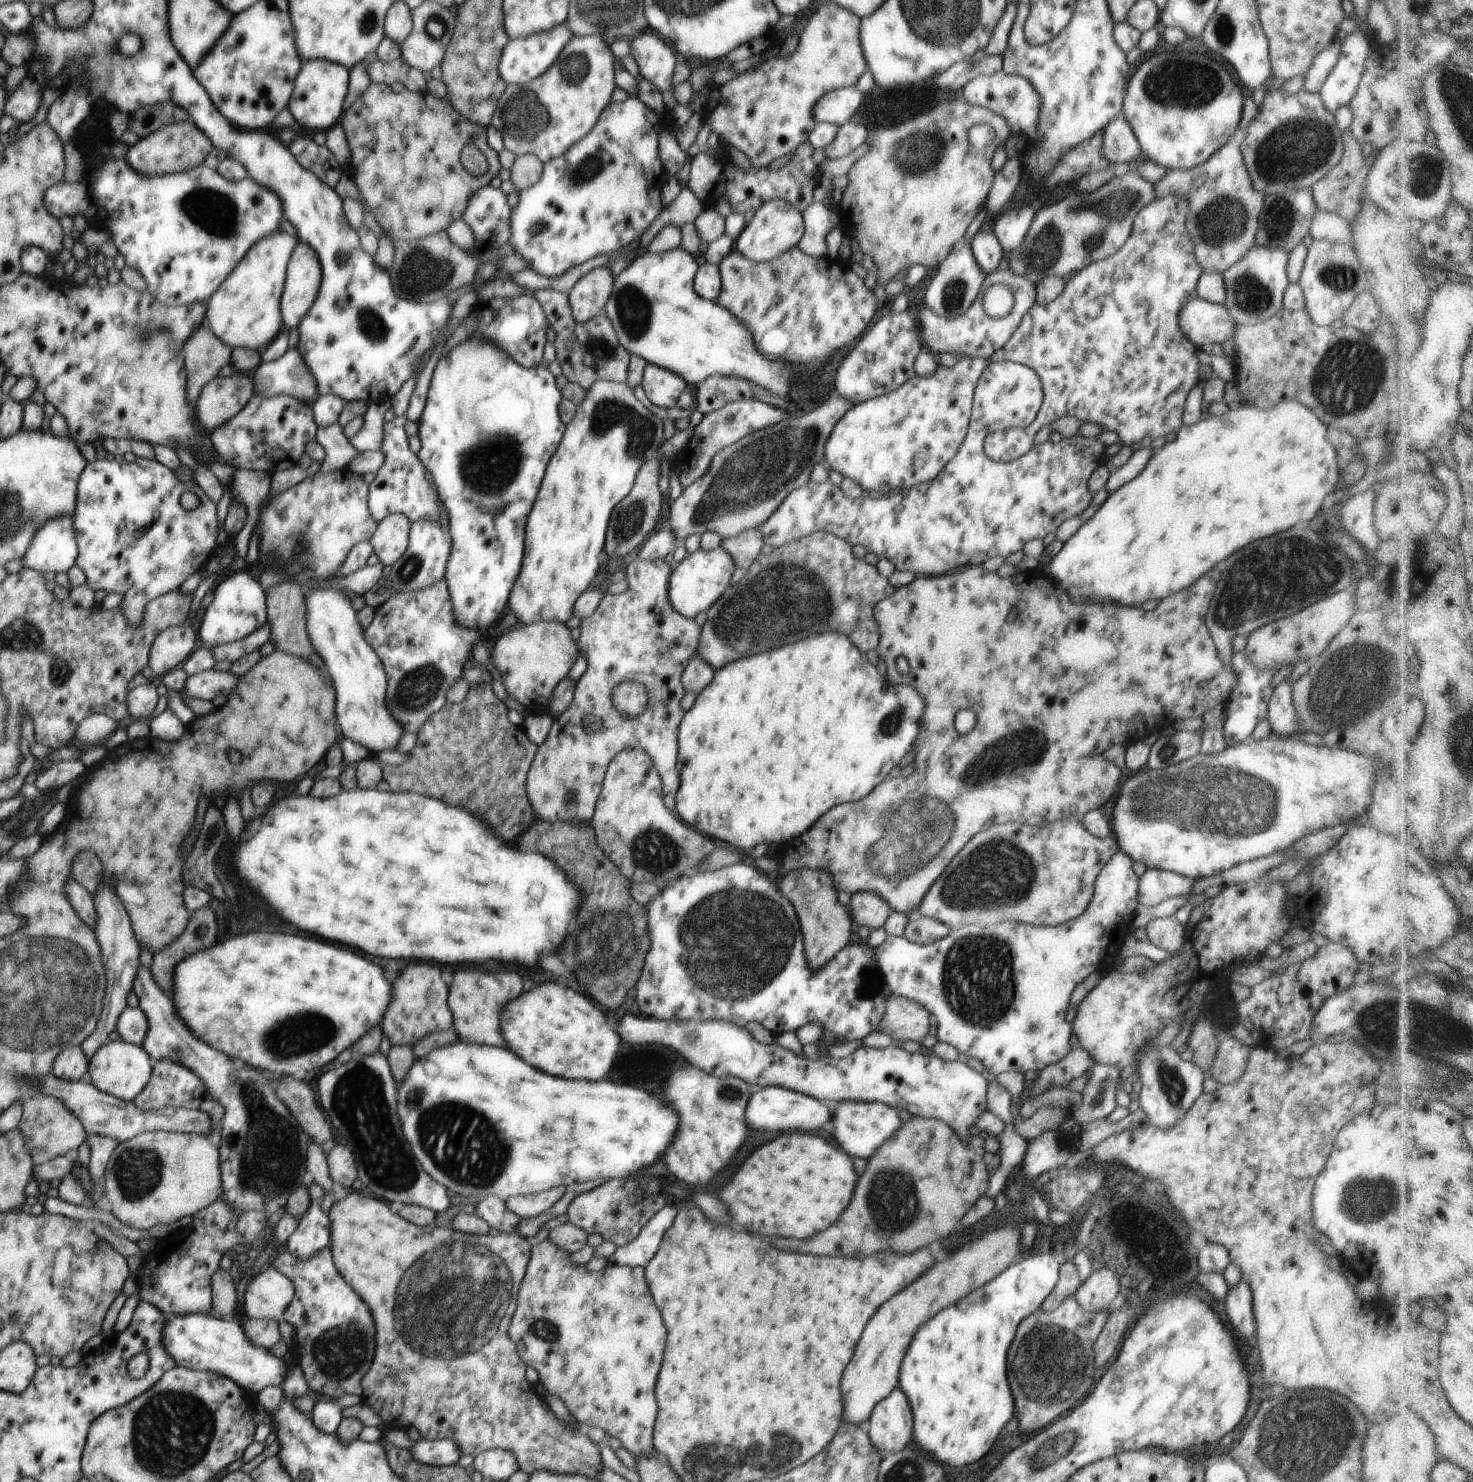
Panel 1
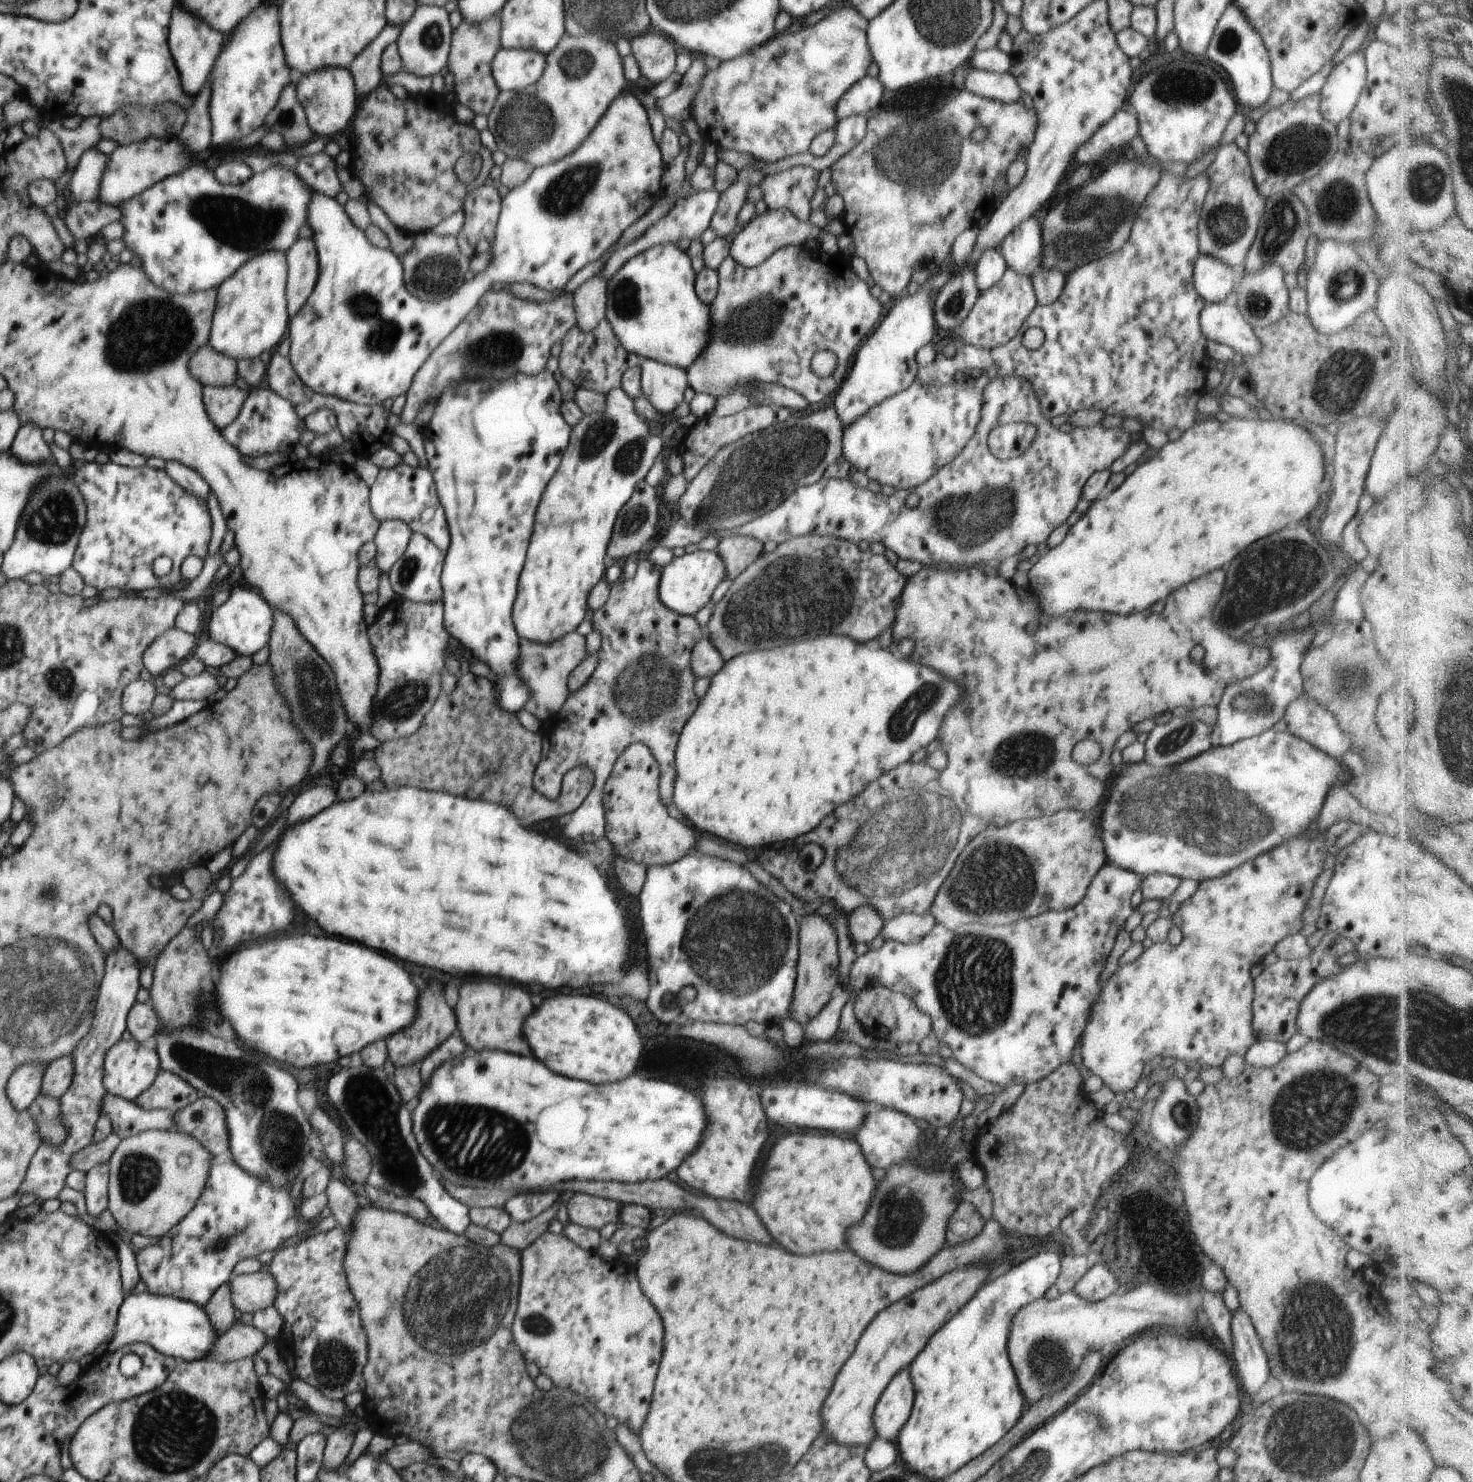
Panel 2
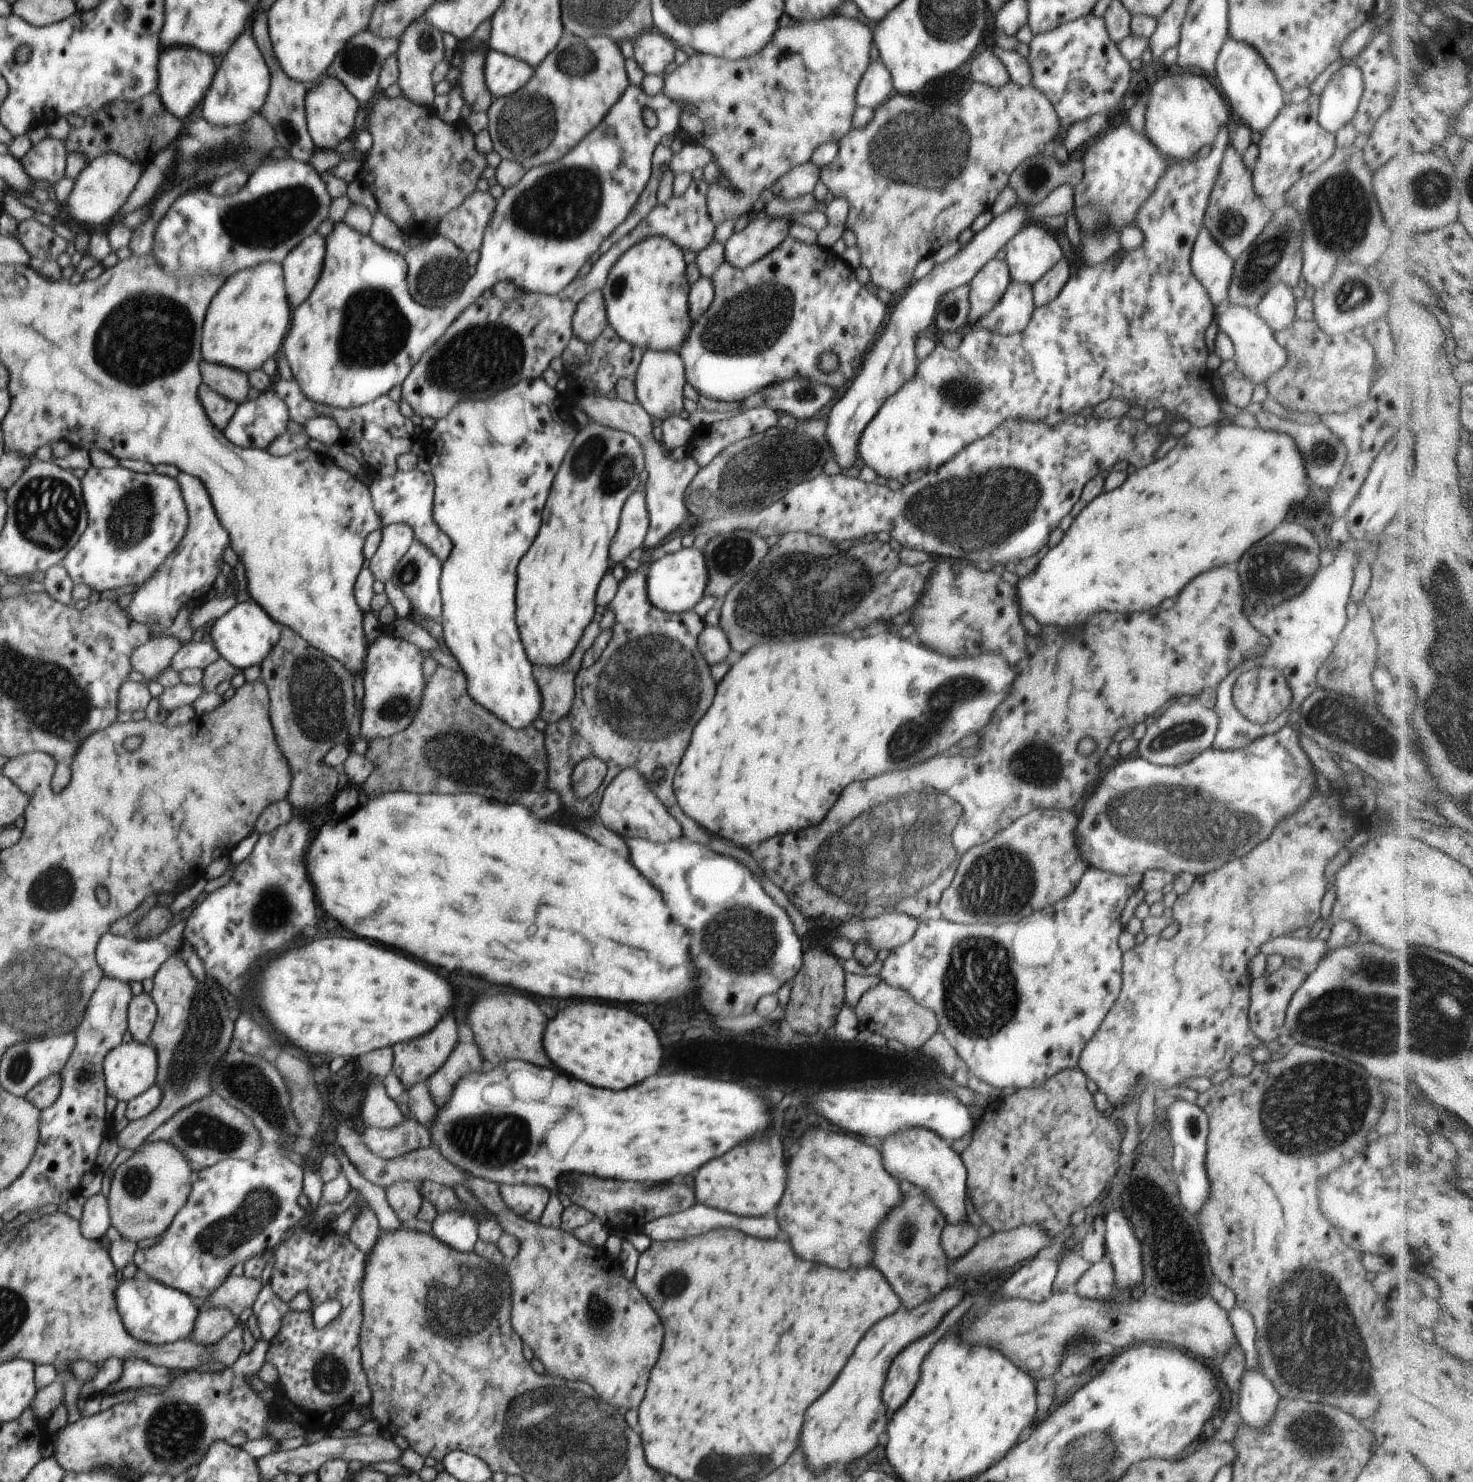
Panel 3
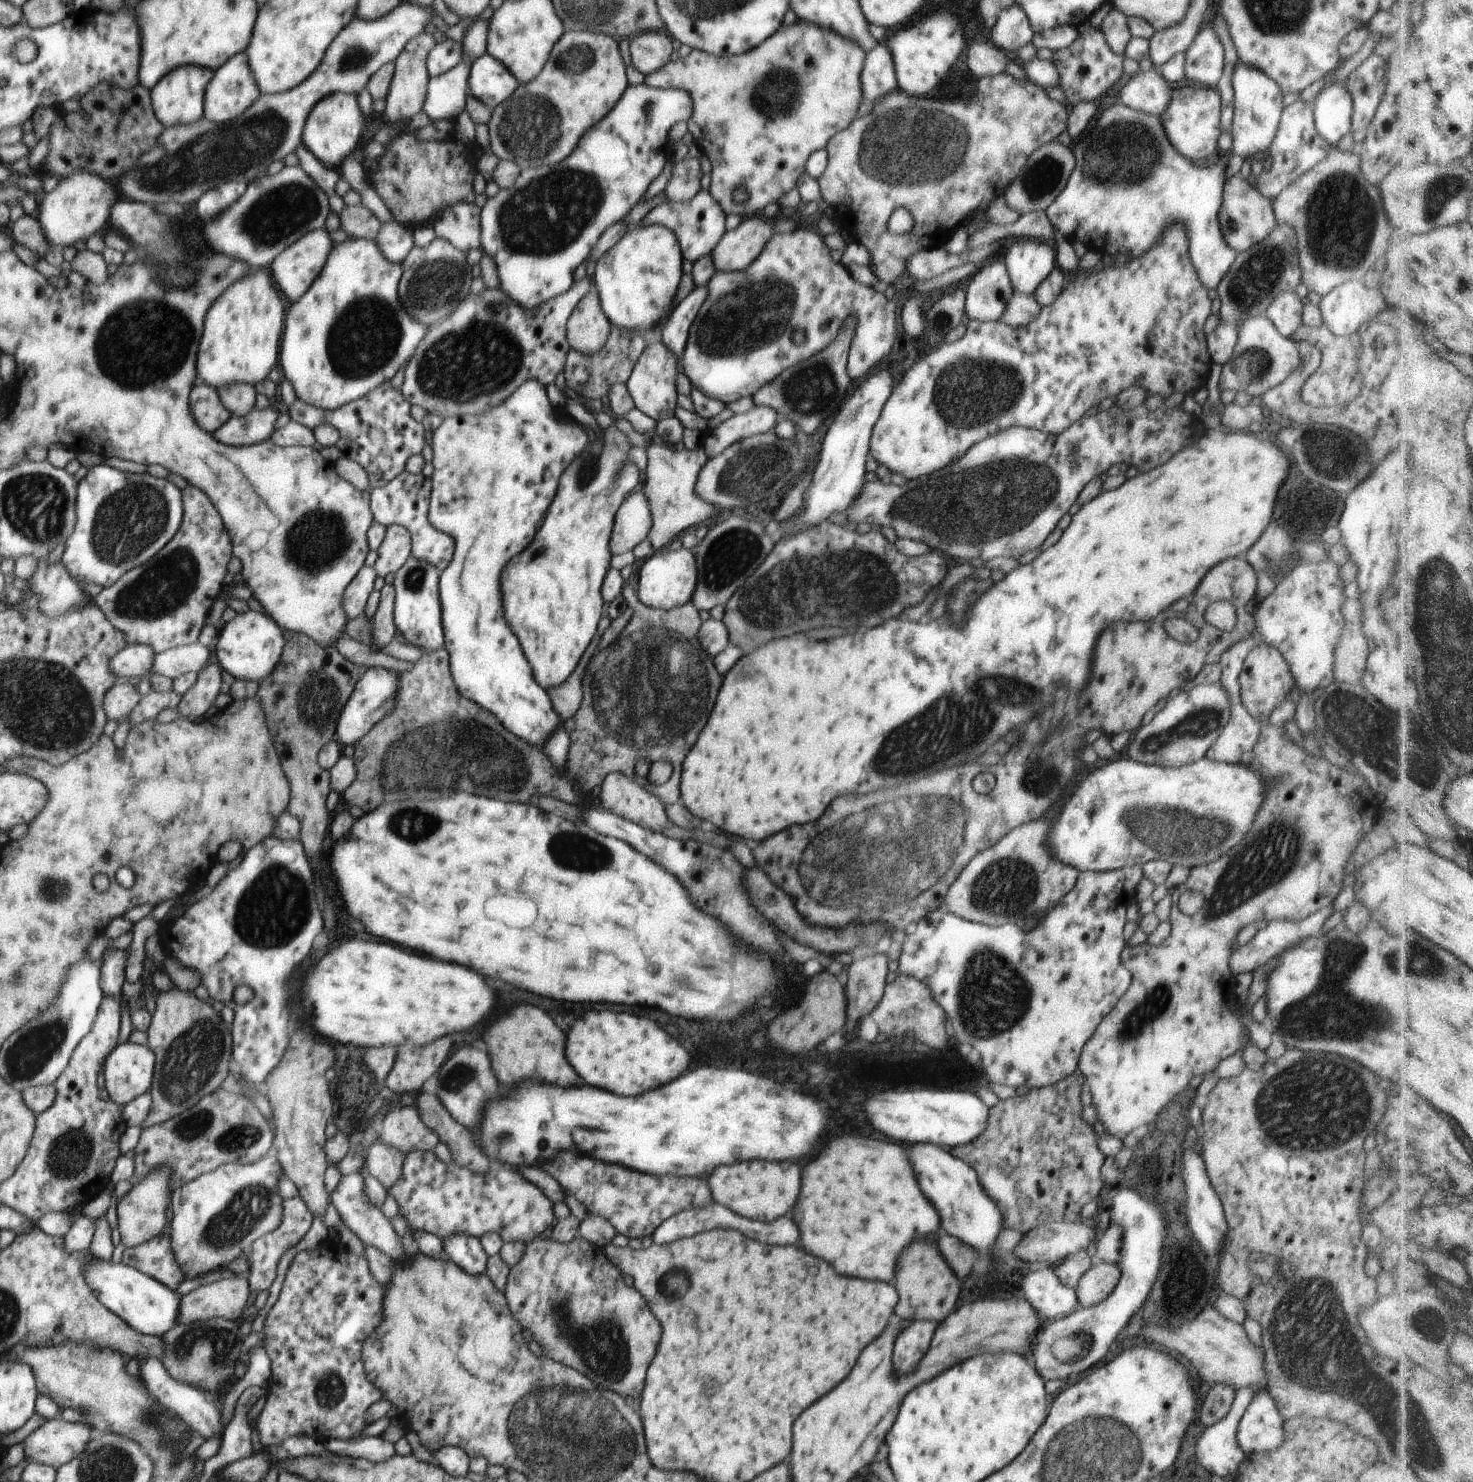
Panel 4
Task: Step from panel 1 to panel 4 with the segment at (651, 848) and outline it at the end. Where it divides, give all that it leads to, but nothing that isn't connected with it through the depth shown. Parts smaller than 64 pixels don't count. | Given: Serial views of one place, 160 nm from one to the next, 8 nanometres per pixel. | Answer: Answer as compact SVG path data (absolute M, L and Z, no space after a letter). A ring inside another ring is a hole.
M618 771L604 778L601 806L617 816L643 828L662 831L668 826L665 805L646 788L645 783L632 780Z

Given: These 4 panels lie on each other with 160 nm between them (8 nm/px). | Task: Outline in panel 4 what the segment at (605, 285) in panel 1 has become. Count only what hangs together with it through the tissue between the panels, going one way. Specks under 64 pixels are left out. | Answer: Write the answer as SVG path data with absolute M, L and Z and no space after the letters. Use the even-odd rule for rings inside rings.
M593 287L578 302L567 322L568 344L584 356L598 354L605 346L612 326L602 309L598 290Z

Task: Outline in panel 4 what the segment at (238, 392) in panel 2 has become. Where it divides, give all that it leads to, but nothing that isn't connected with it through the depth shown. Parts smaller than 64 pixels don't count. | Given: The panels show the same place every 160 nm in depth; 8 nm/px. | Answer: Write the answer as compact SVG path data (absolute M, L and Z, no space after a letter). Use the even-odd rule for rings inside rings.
M198 380L190 392L188 402L194 422L208 434L213 434L231 418L230 412L222 405L217 390Z

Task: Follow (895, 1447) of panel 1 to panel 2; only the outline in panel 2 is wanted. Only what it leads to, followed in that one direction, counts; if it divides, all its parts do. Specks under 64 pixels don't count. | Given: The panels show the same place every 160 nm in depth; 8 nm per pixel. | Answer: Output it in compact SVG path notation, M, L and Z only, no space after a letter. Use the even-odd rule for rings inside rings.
M909 1368L898 1371L878 1399L873 1412L873 1425L881 1439L895 1443L901 1428L911 1415L915 1388Z

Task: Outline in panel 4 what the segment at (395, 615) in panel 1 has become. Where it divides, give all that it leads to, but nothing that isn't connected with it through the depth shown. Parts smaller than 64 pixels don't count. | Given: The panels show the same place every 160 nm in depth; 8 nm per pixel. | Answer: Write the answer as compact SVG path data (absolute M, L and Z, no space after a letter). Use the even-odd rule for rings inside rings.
M370 668L362 674L362 678L355 684L355 690L350 694L348 702L344 704L340 717L337 719L336 736L341 746L354 745L362 736L370 732L372 726L392 712L396 694L398 694L396 682L398 682L398 674L386 668Z

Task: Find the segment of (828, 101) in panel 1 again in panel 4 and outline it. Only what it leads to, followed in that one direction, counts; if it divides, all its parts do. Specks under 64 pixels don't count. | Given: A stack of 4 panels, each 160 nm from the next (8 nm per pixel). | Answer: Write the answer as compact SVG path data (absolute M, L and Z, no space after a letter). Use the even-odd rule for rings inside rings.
M884 42L866 53L861 86L863 98L872 103L898 90L894 58Z

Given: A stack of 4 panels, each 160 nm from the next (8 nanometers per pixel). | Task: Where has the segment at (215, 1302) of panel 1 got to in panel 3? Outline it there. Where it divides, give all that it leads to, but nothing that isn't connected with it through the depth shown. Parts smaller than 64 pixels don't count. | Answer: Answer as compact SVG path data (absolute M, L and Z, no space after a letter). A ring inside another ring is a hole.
M203 1308L199 1310L189 1339L202 1346L216 1346L239 1324L238 1318L228 1308Z

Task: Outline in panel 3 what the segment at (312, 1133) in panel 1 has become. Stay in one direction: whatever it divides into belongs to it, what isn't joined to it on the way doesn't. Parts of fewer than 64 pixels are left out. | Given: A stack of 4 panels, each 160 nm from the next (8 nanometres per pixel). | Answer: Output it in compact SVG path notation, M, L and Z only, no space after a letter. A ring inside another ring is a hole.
M345 1123L336 1126L335 1142L342 1150L346 1150L344 1154L348 1154L348 1160L358 1168L358 1172L360 1172L366 1180L377 1186L382 1186L384 1189L398 1180L416 1184L419 1184L422 1180L432 1180L432 1182L450 1186L450 1188L454 1188L454 1191L456 1191L458 1186L466 1185L467 1176L454 1166L452 1162L448 1162L448 1160L442 1156L441 1150L438 1150L438 1146L435 1146L433 1143L431 1146L428 1146L428 1148L419 1149L404 1154L404 1156L398 1156L397 1158L390 1158L390 1160L384 1160L384 1158L372 1154L372 1152L366 1148L366 1144L362 1142L362 1136L352 1130L352 1128L348 1128Z

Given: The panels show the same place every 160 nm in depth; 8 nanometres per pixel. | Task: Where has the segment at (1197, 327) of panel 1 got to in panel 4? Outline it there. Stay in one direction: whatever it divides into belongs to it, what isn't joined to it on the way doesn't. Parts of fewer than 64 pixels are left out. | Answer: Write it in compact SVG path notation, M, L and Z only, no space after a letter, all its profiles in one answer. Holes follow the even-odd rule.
M1266 315L1244 318L1237 332L1238 344L1232 358L1222 366L1218 383L1220 392L1232 390L1246 392L1252 397L1262 396L1303 366L1297 344L1290 337L1280 334Z

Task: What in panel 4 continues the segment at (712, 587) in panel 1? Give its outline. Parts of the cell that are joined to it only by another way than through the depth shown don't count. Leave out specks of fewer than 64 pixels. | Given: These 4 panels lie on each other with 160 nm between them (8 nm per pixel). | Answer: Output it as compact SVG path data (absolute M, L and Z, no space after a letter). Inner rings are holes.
M684 547L674 552L662 549L642 564L638 572L638 597L649 608L671 610L692 601L697 583L696 560L691 550Z

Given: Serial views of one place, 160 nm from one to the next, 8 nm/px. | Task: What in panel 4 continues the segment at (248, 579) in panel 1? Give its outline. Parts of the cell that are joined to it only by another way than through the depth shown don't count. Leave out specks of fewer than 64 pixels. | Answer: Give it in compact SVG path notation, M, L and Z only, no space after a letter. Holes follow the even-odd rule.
M251 609L242 612L237 614L234 620L222 624L214 642L216 650L213 659L236 680L262 682L274 672L274 668L281 661L285 644L283 632L277 623L271 617L264 616L264 613Z

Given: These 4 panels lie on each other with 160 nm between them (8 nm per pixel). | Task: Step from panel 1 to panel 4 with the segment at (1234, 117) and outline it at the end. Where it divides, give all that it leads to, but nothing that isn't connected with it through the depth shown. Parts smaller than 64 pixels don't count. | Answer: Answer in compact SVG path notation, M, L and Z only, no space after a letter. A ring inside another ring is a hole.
M1180 85L1180 88L1174 90L1168 110L1162 112L1159 118L1162 118L1164 134L1172 142L1174 149L1190 161L1204 163L1208 156L1218 151L1218 140L1223 133L1221 114L1221 95L1216 88Z

